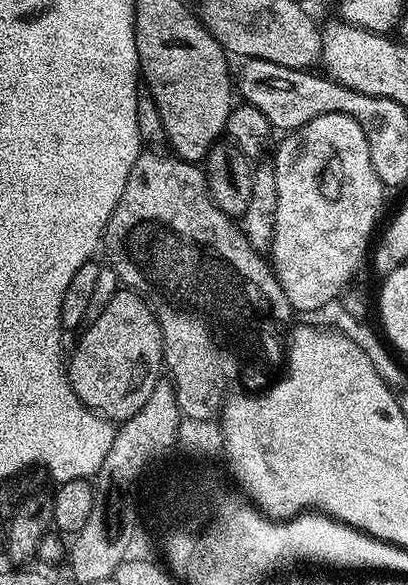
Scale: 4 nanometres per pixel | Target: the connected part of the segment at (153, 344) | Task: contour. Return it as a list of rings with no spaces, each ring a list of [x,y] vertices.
[[[120,289],[114,294],[112,301],[104,305],[100,317],[89,320],[82,333],[74,352],[71,355],[69,352],[68,355],[68,382],[82,406],[111,421],[125,421],[140,413],[140,409],[144,409],[144,401],[148,401],[152,389],[156,389],[164,375],[160,325],[145,299],[135,291]]]

